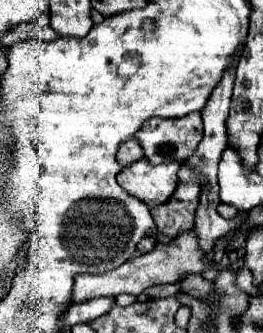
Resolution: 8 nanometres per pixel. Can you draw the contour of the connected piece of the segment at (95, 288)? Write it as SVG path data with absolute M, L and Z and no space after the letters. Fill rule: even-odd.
M194 230L180 232L170 242L158 242L152 252L142 254L138 258L132 258L132 260L124 262L122 266L118 266L116 270L110 270L104 274L80 274L80 276L76 276L74 302L76 304L86 302L86 300L96 298L96 296L118 296L118 294L140 296L146 288L150 288L154 284L176 284L184 276L204 272L208 266L210 264L206 262L204 250L200 248L200 244L196 244L196 232Z

